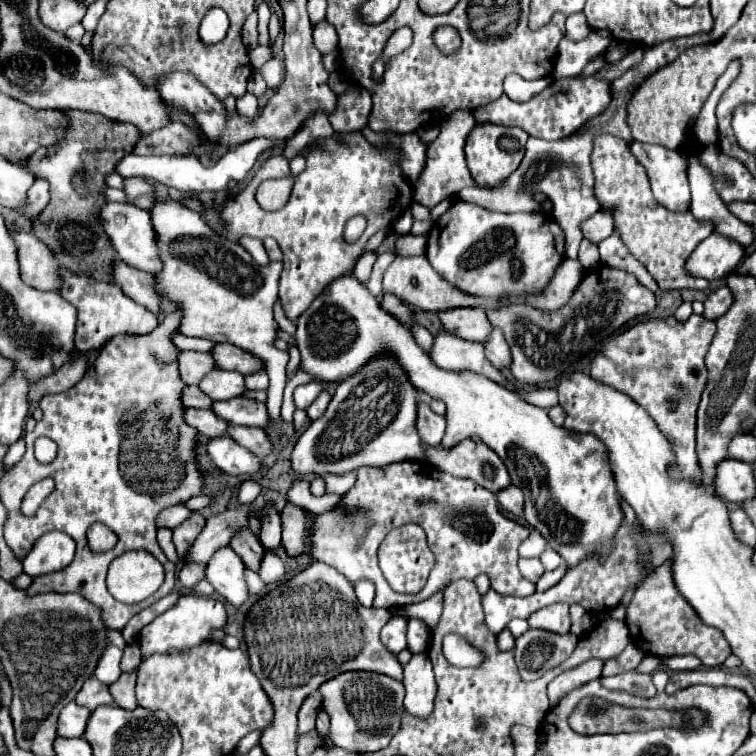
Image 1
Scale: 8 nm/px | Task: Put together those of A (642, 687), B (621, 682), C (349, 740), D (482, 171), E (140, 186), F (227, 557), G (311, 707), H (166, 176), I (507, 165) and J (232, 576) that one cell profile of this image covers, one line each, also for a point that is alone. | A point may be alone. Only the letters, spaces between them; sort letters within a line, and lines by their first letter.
A B
C
D I
E
F J
G
H

